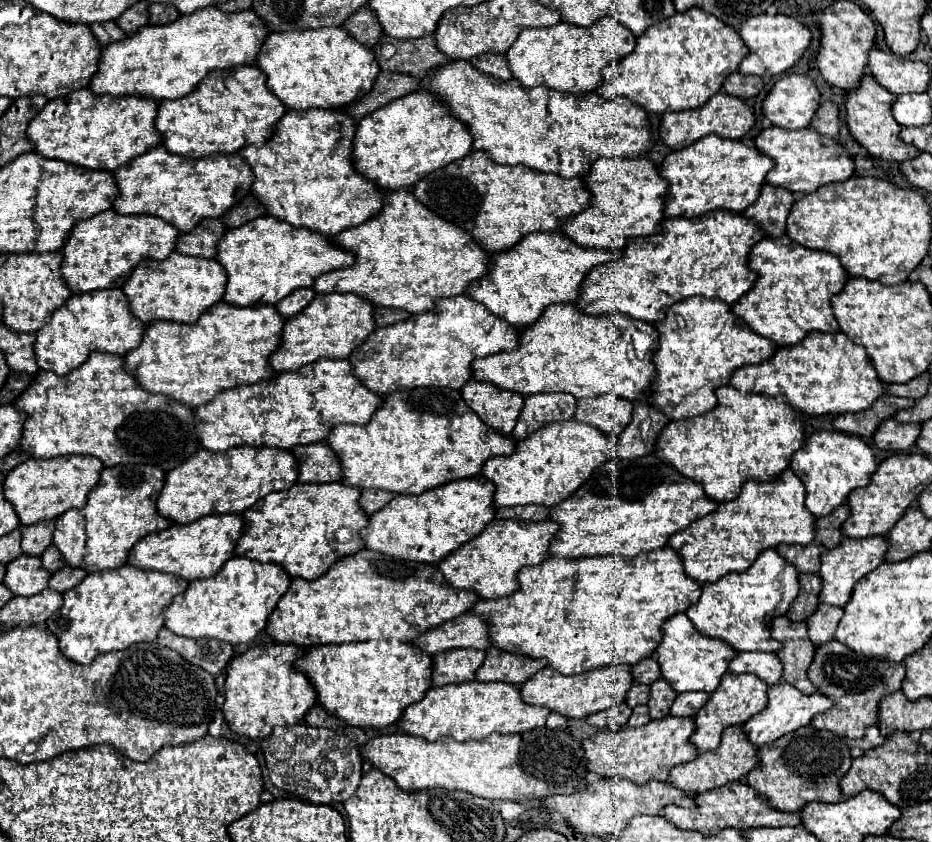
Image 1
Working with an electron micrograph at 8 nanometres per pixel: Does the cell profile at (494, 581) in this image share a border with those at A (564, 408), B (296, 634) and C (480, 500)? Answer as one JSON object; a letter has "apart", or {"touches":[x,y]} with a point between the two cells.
{"A":"apart","B":{"touches":[453,585]},"C":{"touches":[465,541]}}

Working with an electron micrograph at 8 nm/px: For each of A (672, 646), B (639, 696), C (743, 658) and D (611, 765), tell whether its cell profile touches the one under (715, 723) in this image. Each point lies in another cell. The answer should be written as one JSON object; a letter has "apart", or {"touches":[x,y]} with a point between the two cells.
{"A":{"touches":[719,682]},"B":"apart","C":{"touches":[750,673]},"D":{"touches":[692,734]}}

